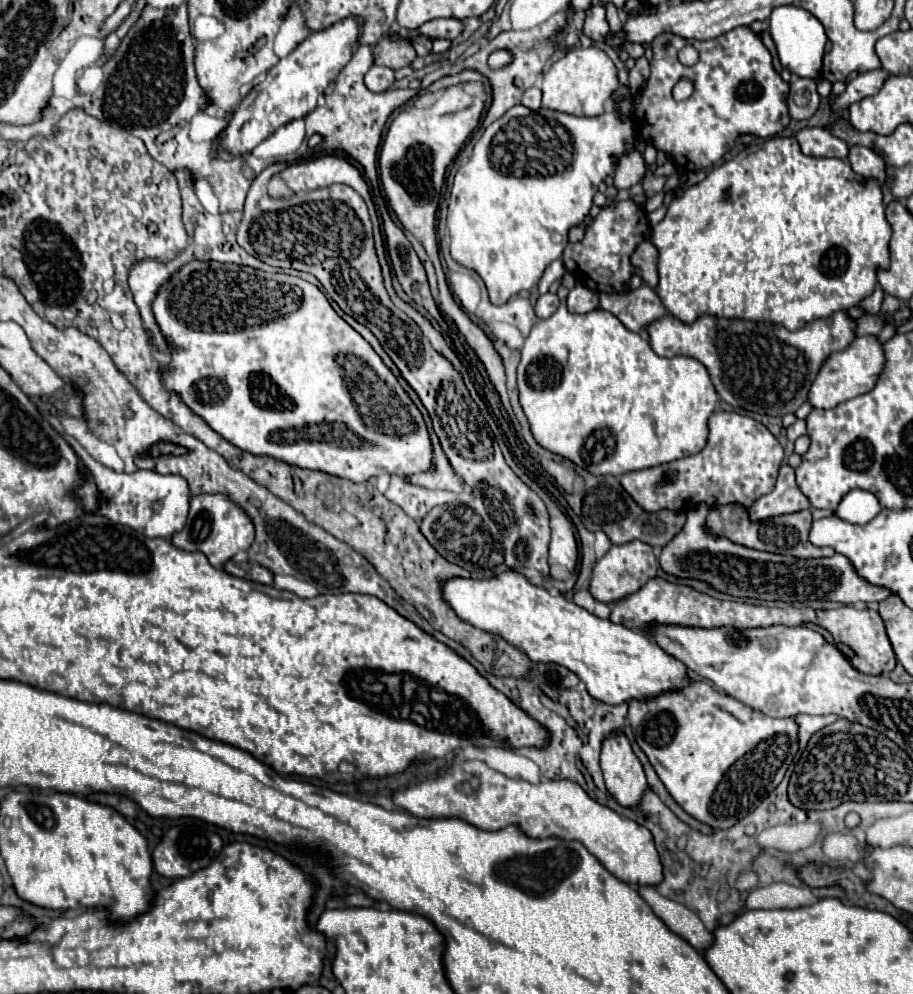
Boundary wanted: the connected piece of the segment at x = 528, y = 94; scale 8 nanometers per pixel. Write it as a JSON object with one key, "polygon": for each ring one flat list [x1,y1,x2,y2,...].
{"polygon":[[537,86,525,90,523,98,521,98,521,104,525,104,531,110,539,110,541,108,541,90]]}

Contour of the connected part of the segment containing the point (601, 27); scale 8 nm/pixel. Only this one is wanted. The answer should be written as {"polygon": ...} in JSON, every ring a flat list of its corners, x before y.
{"polygon":[[591,6,585,18,585,26,583,26,585,36,601,42,605,38,605,32,609,32,609,24,605,20,605,8,603,6]]}

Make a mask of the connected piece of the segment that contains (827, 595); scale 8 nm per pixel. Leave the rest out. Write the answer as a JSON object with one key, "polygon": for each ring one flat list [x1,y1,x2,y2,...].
{"polygon":[[699,504,687,514,685,528,661,550,659,562,667,574,679,578,697,578,709,582,719,592,727,592,739,598,757,600,783,600,783,602,807,602,807,600,833,600,841,604,855,602,881,602,893,592,883,586,873,586,861,578,847,556,833,554,829,558,801,560,795,556,781,556,771,552,753,550,735,544,725,538,713,538,705,532,707,504]]}

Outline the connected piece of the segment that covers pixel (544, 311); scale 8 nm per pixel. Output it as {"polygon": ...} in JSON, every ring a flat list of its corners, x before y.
{"polygon":[[547,292,547,294,541,294,541,296,539,296,539,300,537,300,537,304,535,304,535,314,537,314,539,318,549,318,557,308,559,308,559,298,557,298,557,294]]}

